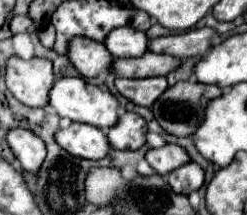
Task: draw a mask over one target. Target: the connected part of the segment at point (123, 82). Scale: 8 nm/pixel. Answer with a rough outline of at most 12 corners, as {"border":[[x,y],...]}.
{"border":[[115,78],[117,90],[139,106],[151,106],[167,78]]}

